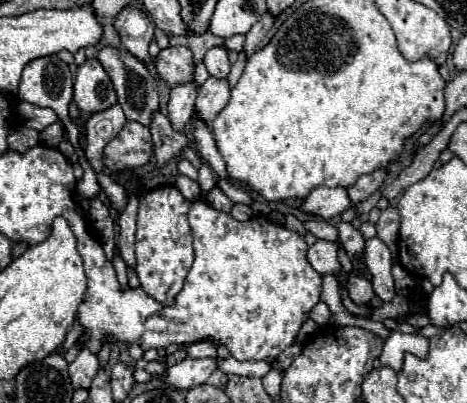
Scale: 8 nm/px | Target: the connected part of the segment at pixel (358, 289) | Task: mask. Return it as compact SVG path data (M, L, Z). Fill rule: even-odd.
M353 271L353 275L349 275L347 290L352 301L361 302L366 305L370 304L375 296L372 284L361 273L357 273L357 271Z

